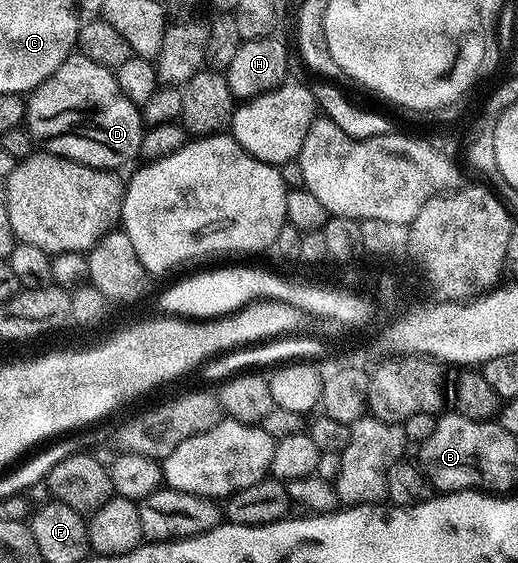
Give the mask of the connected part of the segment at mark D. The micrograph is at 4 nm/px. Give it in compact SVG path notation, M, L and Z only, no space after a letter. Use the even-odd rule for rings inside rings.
M81 54L70 55L46 81L29 93L24 127L41 151L107 170L121 169L121 164L138 156L144 131L140 108L121 92L115 73Z

